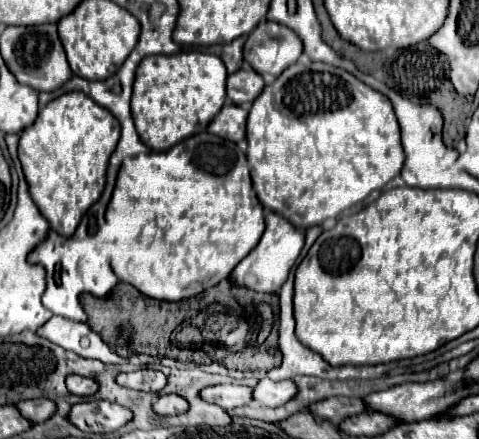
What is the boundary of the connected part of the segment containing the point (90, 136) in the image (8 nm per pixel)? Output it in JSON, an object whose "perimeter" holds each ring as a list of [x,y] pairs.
{"perimeter":[[[70,91],[52,99],[38,119],[20,133],[18,159],[30,187],[30,195],[50,227],[60,235],[72,235],[106,185],[108,159],[120,139],[116,117],[94,103],[82,91]]]}

